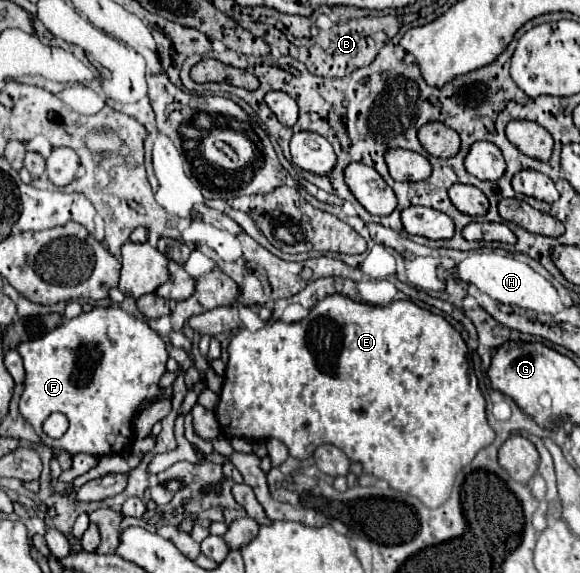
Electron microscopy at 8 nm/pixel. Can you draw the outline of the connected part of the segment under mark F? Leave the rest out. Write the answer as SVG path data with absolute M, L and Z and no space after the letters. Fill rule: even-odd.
M94 307L90 313L80 313L76 319L62 323L44 337L22 343L18 347L18 353L22 355L26 369L24 393L20 397L20 413L34 427L40 439L56 451L66 449L70 455L88 453L94 457L122 453L136 441L134 417L140 405L144 401L156 401L162 397L162 389L158 383L160 377L166 373L166 345L160 335L146 325L146 321L122 311L120 307ZM56 411L64 413L70 421L68 431L60 439L52 439L42 431L44 419Z

